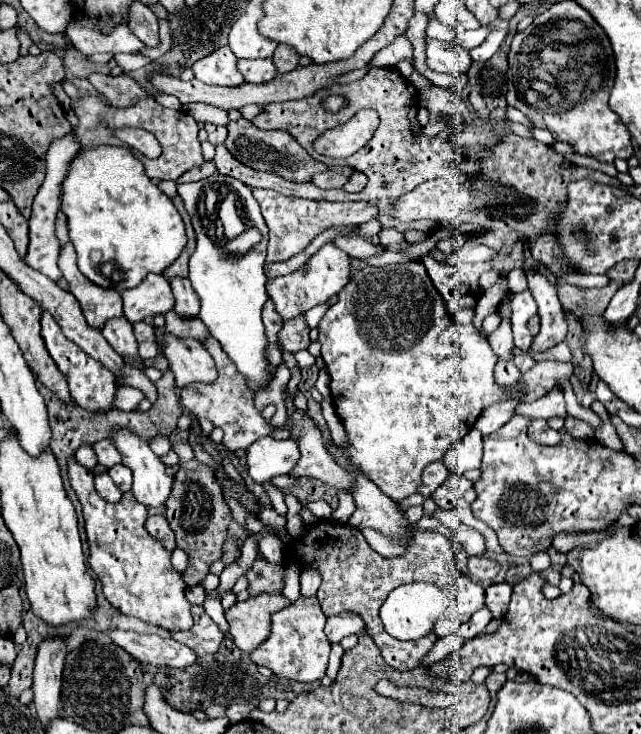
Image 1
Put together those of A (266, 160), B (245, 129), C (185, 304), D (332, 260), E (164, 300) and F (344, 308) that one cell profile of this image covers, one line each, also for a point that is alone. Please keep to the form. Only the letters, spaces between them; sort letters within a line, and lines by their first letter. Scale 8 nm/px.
A B
C
D
E
F

